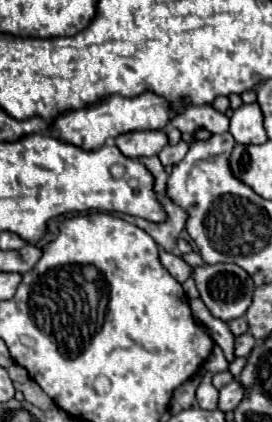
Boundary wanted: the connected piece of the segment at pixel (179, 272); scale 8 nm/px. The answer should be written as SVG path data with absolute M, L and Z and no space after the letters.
M161 250L161 264L169 270L169 274L171 274L179 284L183 284L187 278L193 276L193 268L191 268L181 256L175 256L175 254L171 254L171 252Z

